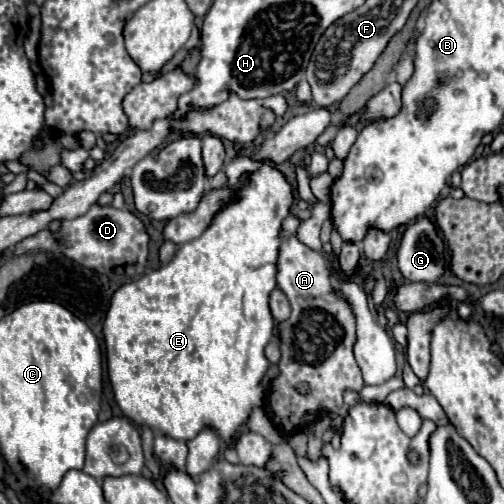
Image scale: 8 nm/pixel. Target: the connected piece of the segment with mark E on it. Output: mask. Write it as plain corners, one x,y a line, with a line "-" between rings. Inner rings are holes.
238,156
224,172
232,196
216,212
210,226
200,238
182,244
164,268
120,286
110,300
103,324
108,376
118,406
132,422
156,428
176,440
190,440
204,426
212,426
230,442
246,424
250,410
264,406
260,380
270,366
264,348
274,334
268,300
276,288
282,220
290,214
294,194
286,176
268,160

